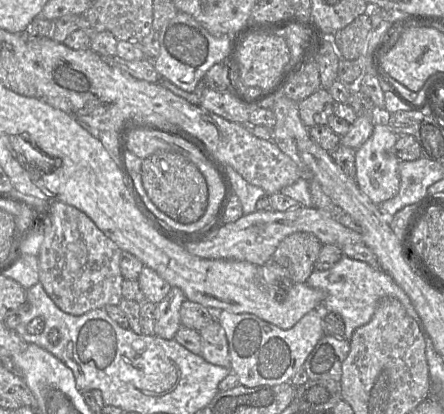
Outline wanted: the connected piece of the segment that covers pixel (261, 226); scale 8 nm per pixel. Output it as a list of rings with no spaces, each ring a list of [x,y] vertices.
[[[296,205],[286,211],[255,211],[243,215],[234,222],[223,224],[208,241],[187,243],[182,247],[190,254],[203,259],[246,261],[262,266],[272,259],[279,243],[296,232],[311,233],[320,240],[322,245],[342,247],[350,243],[363,242],[362,235],[337,222],[333,212]]]

